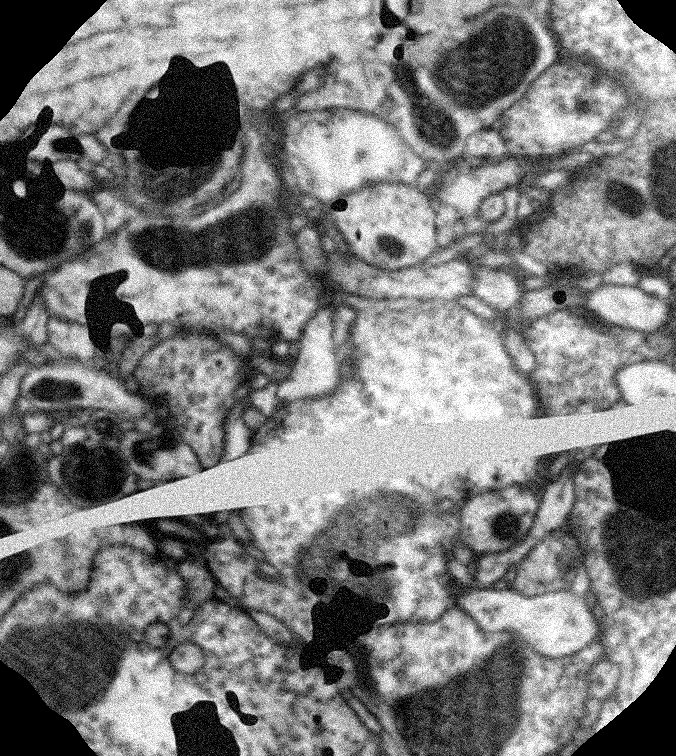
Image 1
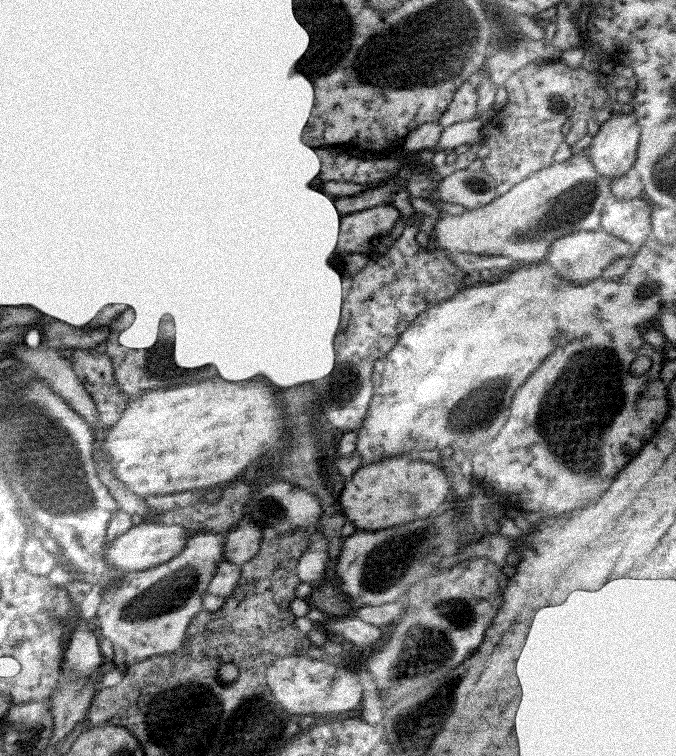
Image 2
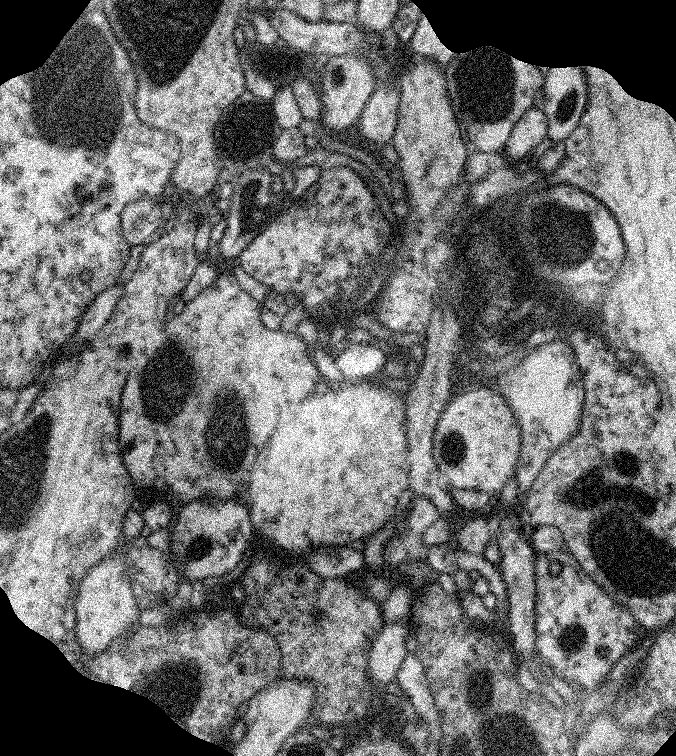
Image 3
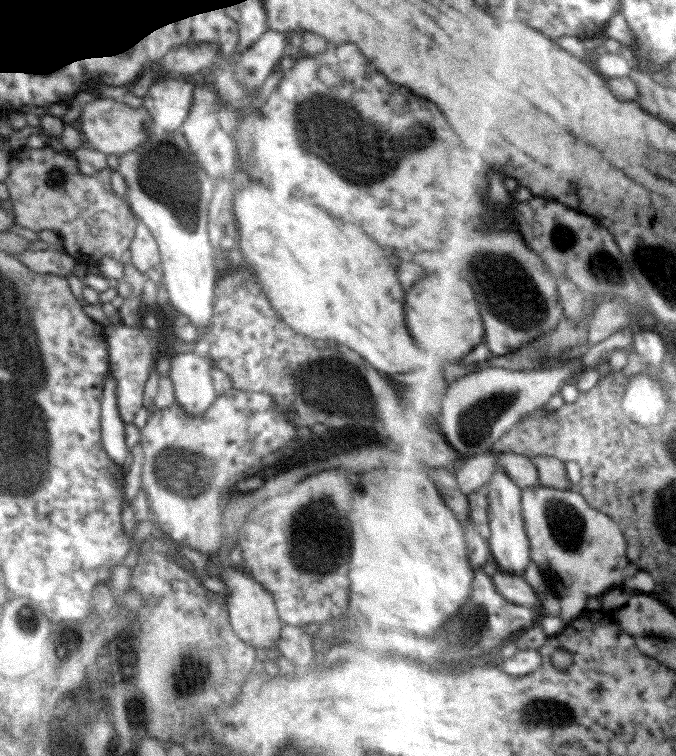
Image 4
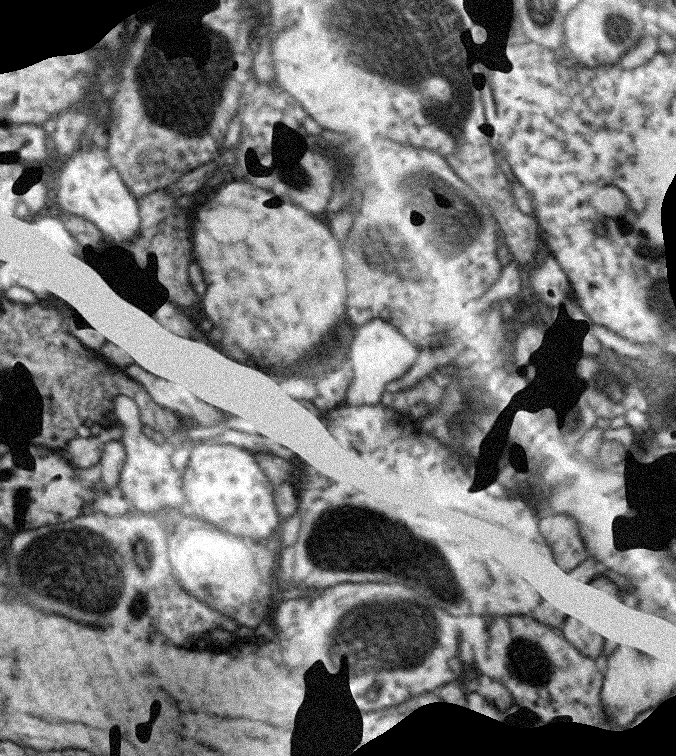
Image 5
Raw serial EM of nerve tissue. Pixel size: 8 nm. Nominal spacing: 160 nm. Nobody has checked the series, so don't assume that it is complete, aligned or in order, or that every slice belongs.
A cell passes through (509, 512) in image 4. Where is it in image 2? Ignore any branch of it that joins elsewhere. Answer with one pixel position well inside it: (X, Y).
(145, 545)

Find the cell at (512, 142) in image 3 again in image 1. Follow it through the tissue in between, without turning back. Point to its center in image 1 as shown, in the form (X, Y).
(67, 172)

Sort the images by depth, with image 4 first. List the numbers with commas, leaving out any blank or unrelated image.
4, 2, 5, 1, 3

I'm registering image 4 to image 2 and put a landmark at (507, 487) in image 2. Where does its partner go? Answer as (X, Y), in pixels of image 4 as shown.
(442, 214)

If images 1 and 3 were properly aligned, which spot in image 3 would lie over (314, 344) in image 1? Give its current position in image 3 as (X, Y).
(348, 360)

